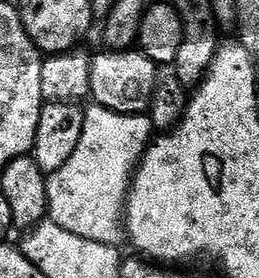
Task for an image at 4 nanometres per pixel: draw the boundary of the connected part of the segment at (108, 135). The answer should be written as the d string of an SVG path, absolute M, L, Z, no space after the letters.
M89 105L84 111L82 140L74 148L74 159L92 158L92 162L67 162L58 172L47 175L48 218L82 240L119 247L126 238L126 207L138 169L135 161L120 162L120 158L143 156L153 138L151 117L119 114L104 106Z

